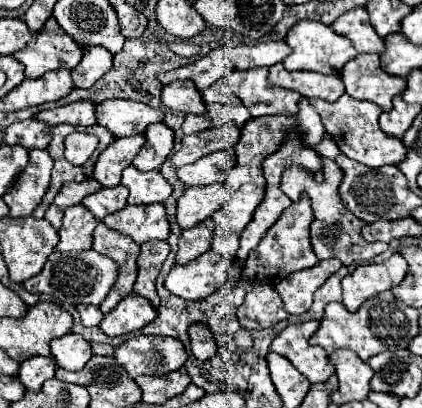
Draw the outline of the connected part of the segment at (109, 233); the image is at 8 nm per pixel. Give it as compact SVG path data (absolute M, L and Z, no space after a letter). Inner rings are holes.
M101 221L93 233L93 249L97 253L113 257L119 263L119 277L99 307L103 313L109 313L123 297L127 297L133 291L133 283L137 277L139 245L131 241L131 237L117 235L117 231L105 227Z

